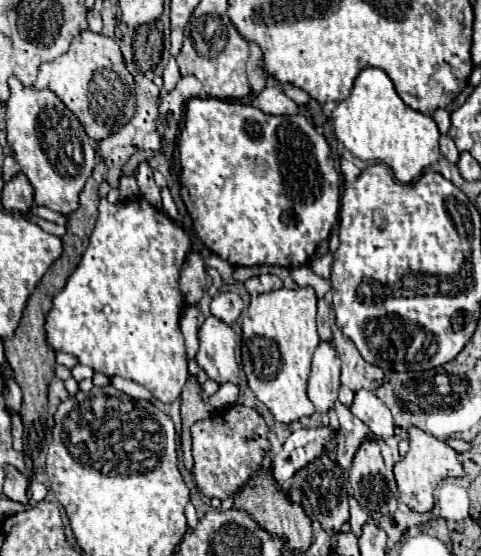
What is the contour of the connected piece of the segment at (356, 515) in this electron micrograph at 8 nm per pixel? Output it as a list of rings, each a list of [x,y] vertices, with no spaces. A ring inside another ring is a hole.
[[[349,497],[349,511],[351,511],[351,531],[357,535],[361,533],[361,525],[365,523],[365,519],[369,519],[369,511],[365,507],[361,507],[353,497]]]

